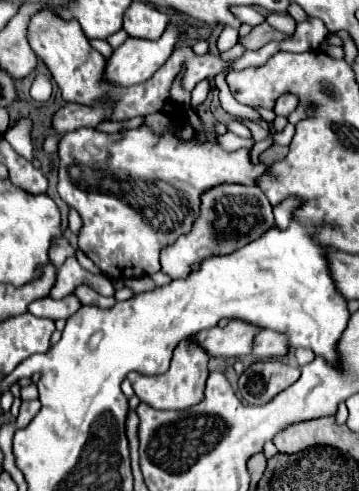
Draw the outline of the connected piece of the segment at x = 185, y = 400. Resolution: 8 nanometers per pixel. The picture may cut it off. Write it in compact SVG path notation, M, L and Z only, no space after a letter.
M187 337L175 347L173 359L171 359L171 367L169 367L167 373L163 373L163 375L143 375L143 373L131 371L129 373L129 381L133 385L135 395L143 403L149 403L155 409L179 409L179 411L181 409L189 409L189 407L193 407L193 405L203 401L205 381L207 381L207 375L209 375L207 361L209 361L207 351L203 347L199 347L193 341L193 337Z

